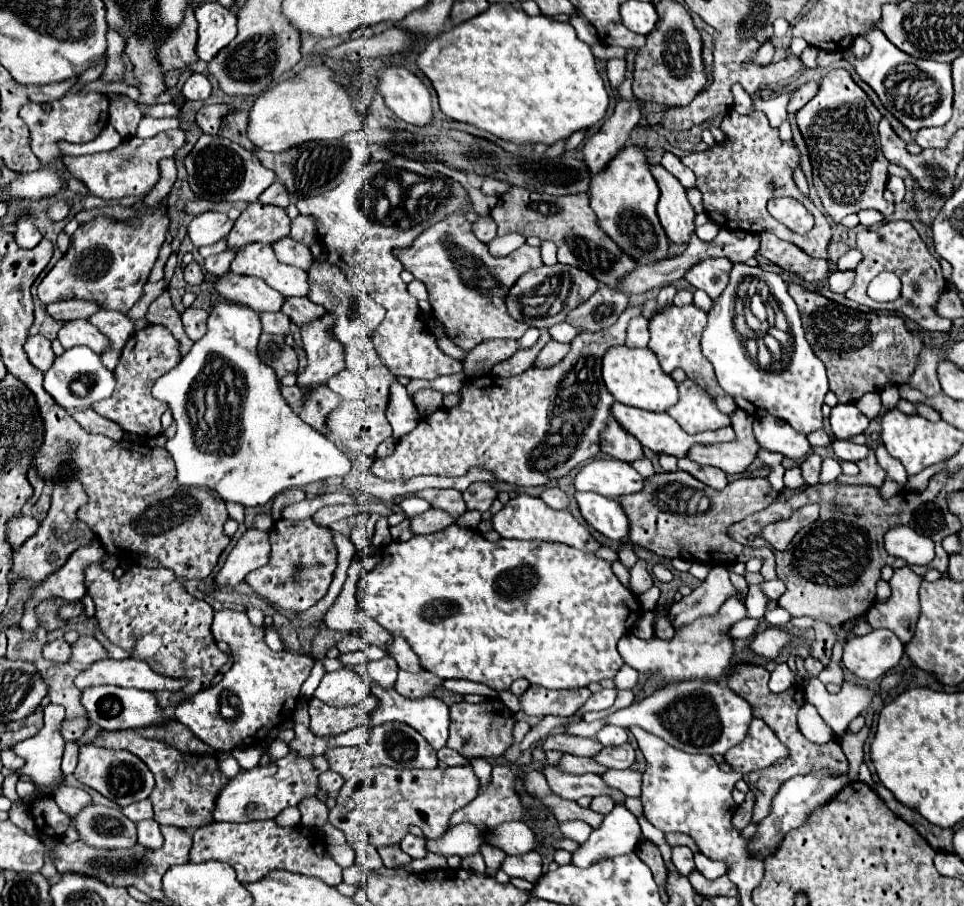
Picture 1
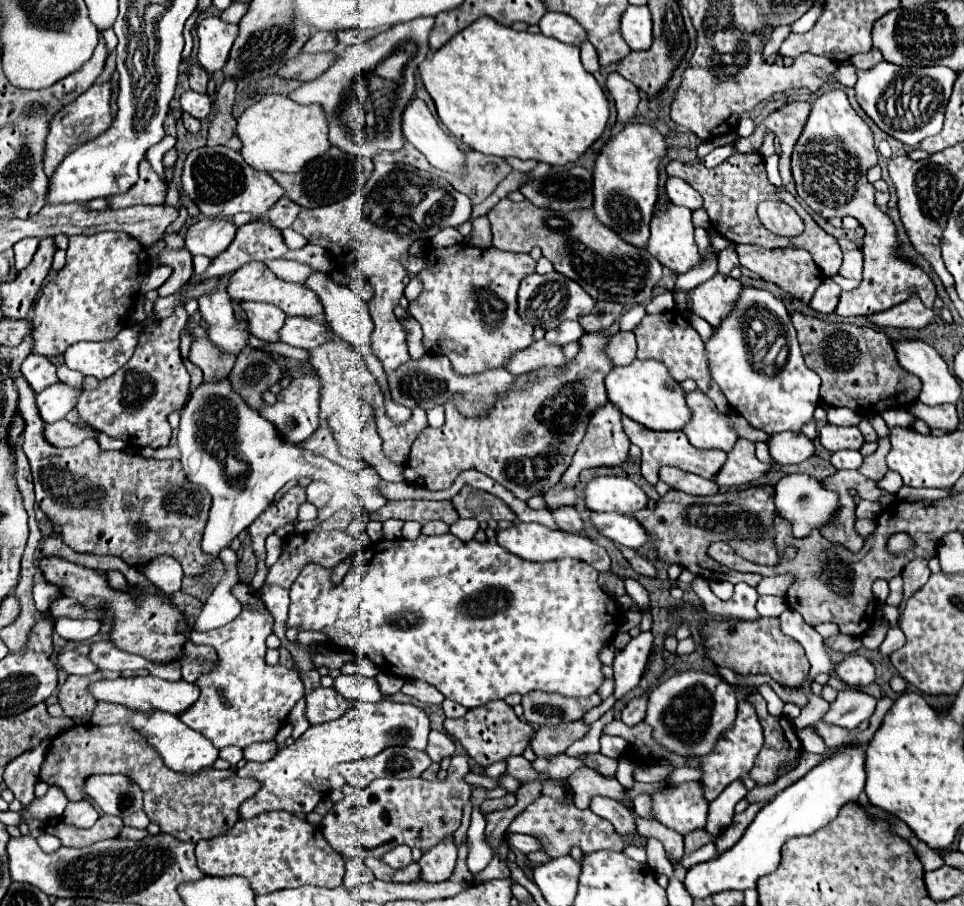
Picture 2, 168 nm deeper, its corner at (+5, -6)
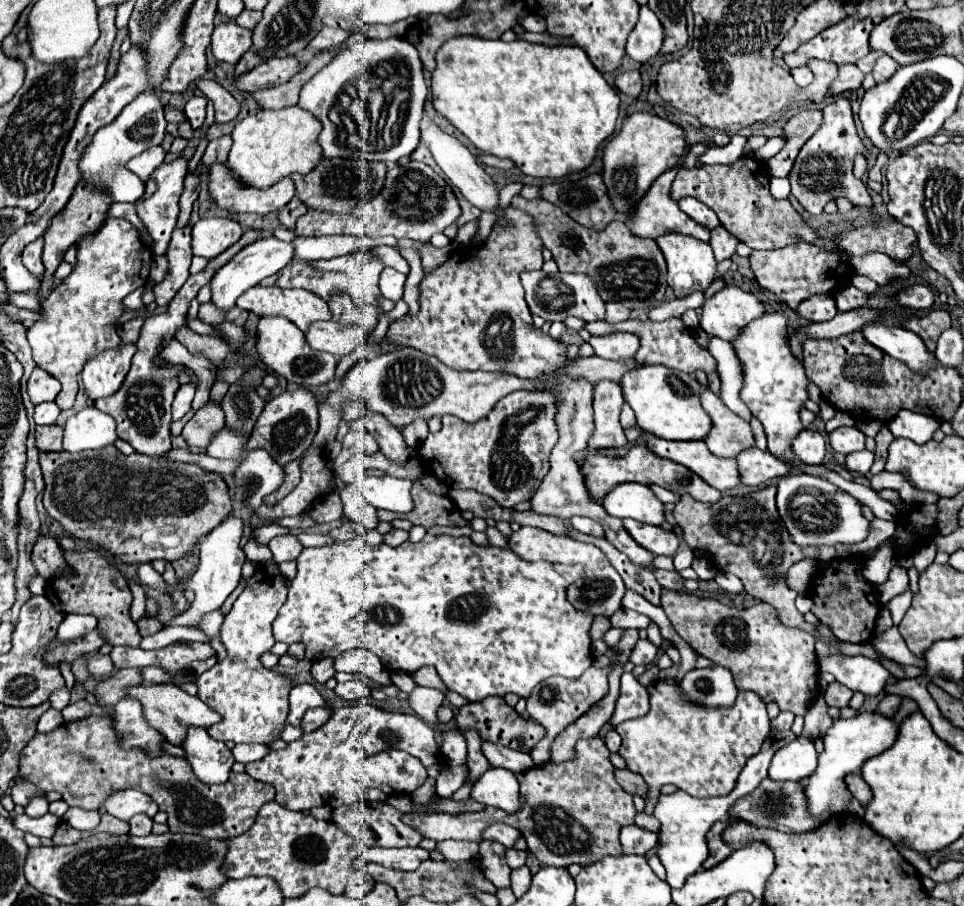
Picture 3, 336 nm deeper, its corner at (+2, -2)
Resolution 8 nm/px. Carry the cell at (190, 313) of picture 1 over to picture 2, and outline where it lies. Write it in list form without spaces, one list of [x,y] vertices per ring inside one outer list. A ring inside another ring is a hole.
[[[192,337],[188,359],[202,369],[204,379],[210,379],[210,377],[214,379],[214,375],[230,373],[236,361],[234,355],[216,351],[216,347],[212,347],[212,343],[208,343],[208,339],[204,337]]]

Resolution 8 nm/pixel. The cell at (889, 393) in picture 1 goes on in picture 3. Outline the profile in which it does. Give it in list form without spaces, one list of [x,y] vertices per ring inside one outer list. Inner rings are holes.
[[[899,411],[895,415],[895,419],[891,419],[891,423],[887,423],[887,427],[891,429],[891,433],[895,437],[903,437],[903,439],[911,439],[917,445],[925,445],[927,441],[933,439],[933,433],[939,429],[939,421],[929,417],[929,415],[921,415],[921,413],[913,413],[913,411]]]

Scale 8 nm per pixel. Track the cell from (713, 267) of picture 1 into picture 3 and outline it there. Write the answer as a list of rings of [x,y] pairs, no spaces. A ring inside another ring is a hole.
[[[723,287],[717,295],[705,301],[701,329],[725,341],[735,341],[741,329],[765,315],[765,307],[753,293],[739,287]]]

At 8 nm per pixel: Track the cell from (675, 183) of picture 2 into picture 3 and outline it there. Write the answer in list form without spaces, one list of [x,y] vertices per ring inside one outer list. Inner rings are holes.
[[[681,199],[681,201],[679,201],[679,207],[681,207],[681,211],[685,211],[693,221],[705,225],[709,231],[713,231],[713,229],[717,229],[717,227],[721,225],[721,221],[717,219],[715,211],[711,211],[709,207],[705,207],[703,203],[699,203],[697,199]]]

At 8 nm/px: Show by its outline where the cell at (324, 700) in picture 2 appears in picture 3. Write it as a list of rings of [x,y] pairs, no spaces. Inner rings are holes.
[[[315,707],[315,709],[307,709],[303,719],[301,719],[301,729],[303,733],[311,733],[315,729],[319,729],[321,725],[325,725],[325,721],[329,719],[331,709],[327,707]]]

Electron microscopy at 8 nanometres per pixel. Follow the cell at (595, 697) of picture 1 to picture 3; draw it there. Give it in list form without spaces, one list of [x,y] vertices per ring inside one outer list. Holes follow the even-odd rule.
[[[639,639],[629,661],[633,661],[635,665],[651,665],[655,657],[657,657],[657,647],[651,645],[649,639]]]

